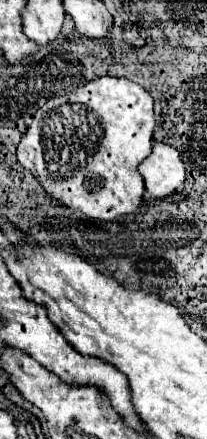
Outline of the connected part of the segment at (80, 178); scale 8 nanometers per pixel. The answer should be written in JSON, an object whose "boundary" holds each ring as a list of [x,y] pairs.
{"boundary":[[[100,76],[92,82],[86,82],[76,92],[48,100],[34,114],[32,124],[28,126],[26,134],[22,136],[22,142],[18,144],[18,162],[24,168],[28,168],[38,178],[42,188],[50,196],[60,200],[64,206],[80,210],[96,220],[110,220],[110,214],[136,212],[136,208],[142,202],[144,184],[150,198],[172,196],[184,184],[186,172],[178,150],[162,142],[154,142],[152,148],[152,130],[154,130],[152,96],[140,84],[128,78]]]}

